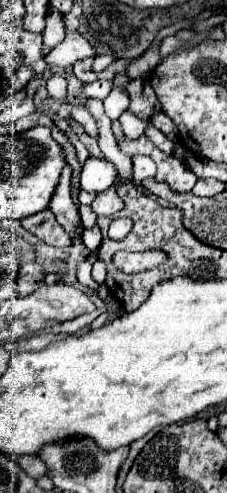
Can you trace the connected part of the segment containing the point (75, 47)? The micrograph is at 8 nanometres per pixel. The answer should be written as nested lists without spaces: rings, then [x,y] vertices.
[[[72,31],[72,33],[66,33],[66,37],[48,53],[46,63],[58,65],[58,67],[70,67],[76,61],[86,57],[94,57],[92,45],[78,31]]]

